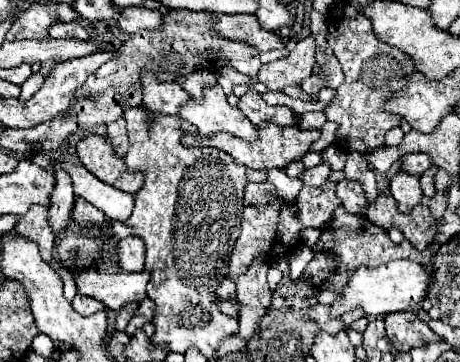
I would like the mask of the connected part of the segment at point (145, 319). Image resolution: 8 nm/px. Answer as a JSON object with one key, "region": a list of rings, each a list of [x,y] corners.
{"region":[[[147,297],[147,299],[139,305],[137,313],[133,315],[133,319],[129,321],[125,333],[127,333],[127,335],[133,335],[133,333],[135,333],[137,329],[141,329],[145,323],[151,323],[151,317],[153,317],[153,309],[151,309],[151,299]]]}

